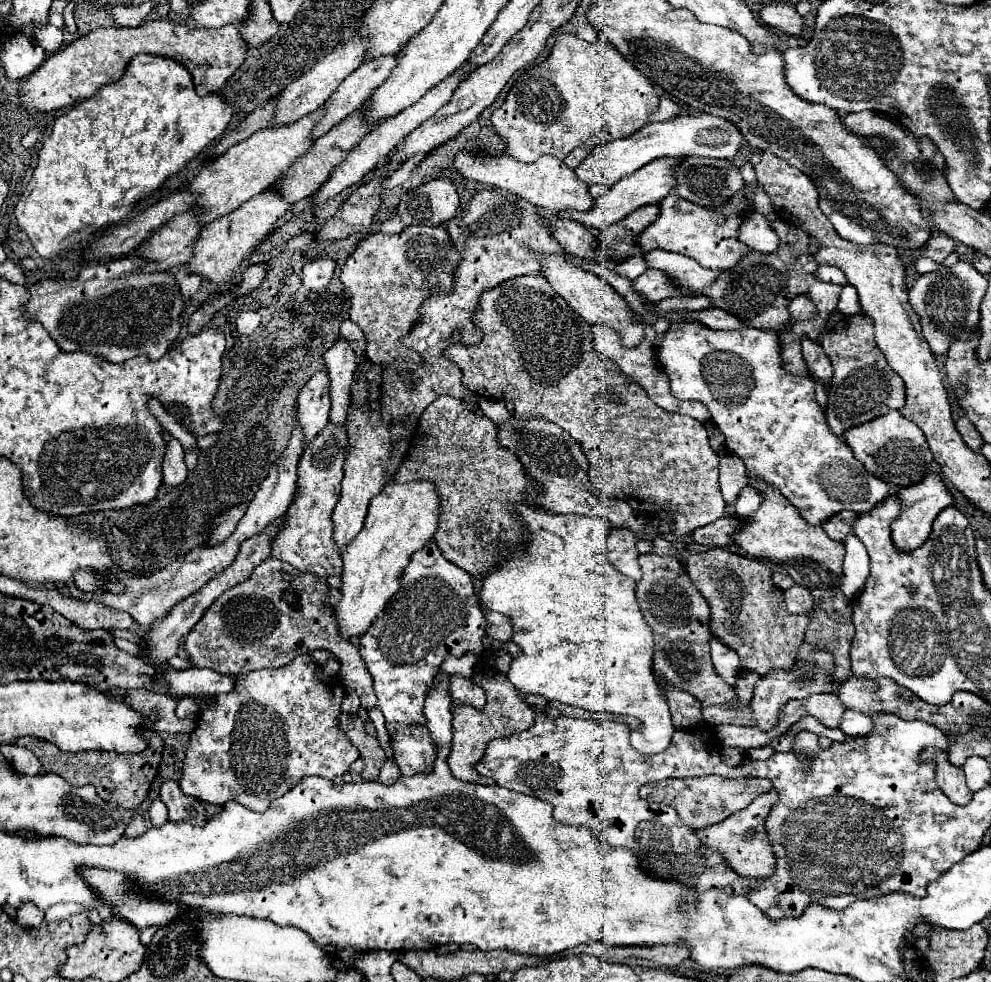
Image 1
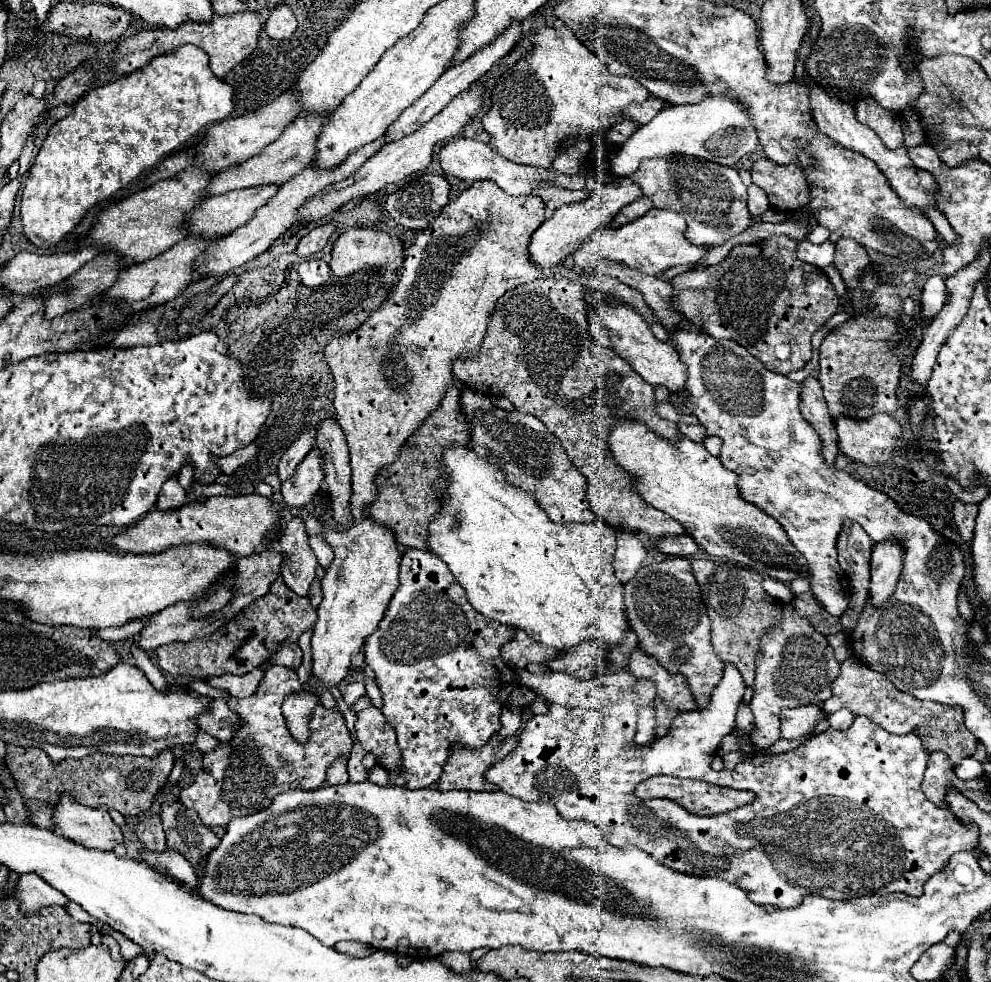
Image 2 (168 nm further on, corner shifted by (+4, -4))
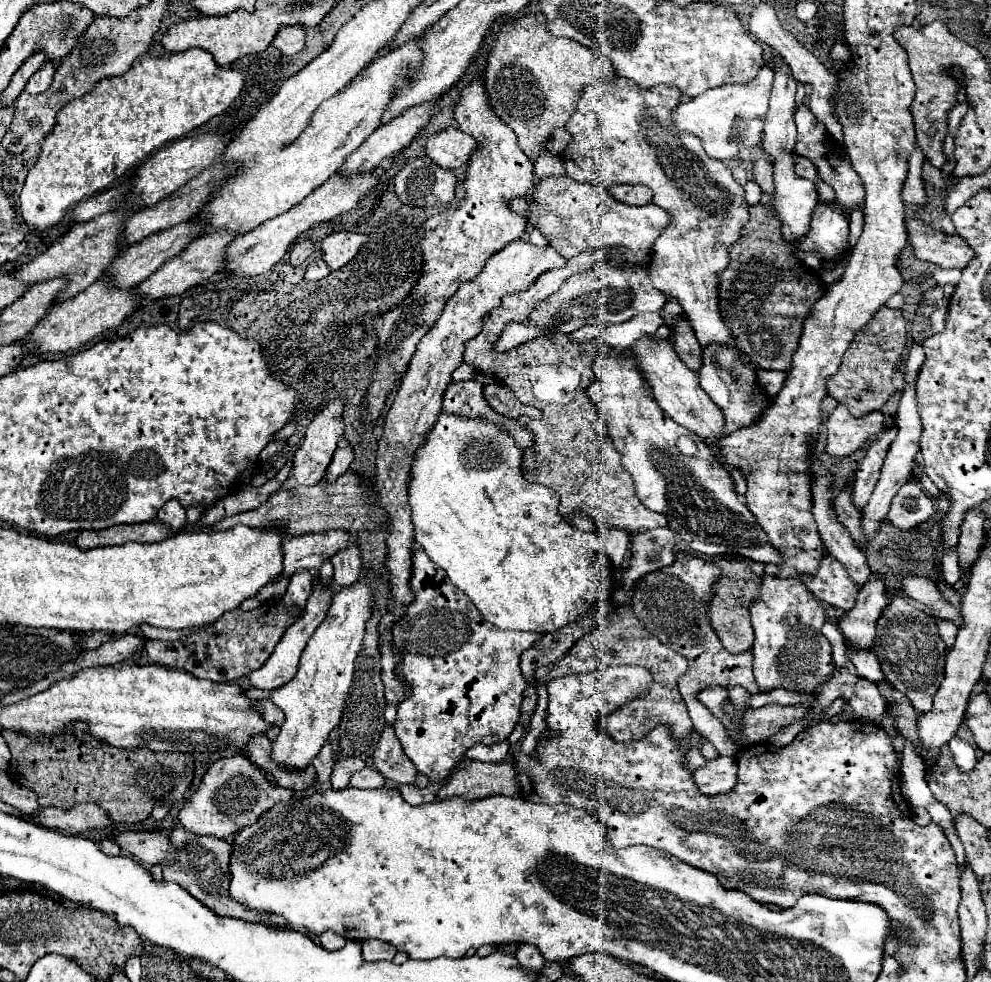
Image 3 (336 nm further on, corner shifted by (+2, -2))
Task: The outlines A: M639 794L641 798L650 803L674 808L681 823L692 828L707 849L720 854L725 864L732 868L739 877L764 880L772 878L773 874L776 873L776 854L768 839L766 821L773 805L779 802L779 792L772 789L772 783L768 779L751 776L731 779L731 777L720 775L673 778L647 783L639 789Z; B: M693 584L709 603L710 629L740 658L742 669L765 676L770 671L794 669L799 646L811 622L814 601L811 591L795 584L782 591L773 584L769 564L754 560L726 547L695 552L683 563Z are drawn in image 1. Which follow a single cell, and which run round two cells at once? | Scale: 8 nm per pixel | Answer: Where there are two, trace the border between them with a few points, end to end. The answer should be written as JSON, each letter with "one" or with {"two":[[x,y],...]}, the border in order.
{"A":{"two":[[772,789],[756,796],[744,807],[717,823],[694,830]]},"B":{"two":[[783,591],[783,601],[789,613],[809,614]]}}

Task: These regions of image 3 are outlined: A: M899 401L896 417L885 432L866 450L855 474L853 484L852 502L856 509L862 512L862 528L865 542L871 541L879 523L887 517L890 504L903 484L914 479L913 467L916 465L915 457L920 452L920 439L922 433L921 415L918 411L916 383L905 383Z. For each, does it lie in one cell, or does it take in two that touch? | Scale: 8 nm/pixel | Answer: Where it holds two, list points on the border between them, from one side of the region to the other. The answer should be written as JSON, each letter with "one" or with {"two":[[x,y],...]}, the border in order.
{"A":{"two":[[894,424],[896,433],[888,446],[867,503],[861,510]]}}

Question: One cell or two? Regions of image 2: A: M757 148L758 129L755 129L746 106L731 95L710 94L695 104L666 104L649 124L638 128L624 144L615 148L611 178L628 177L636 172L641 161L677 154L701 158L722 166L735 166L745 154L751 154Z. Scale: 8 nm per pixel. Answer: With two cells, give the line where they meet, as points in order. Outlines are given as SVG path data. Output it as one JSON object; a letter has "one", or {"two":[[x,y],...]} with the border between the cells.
{"A":"one"}

